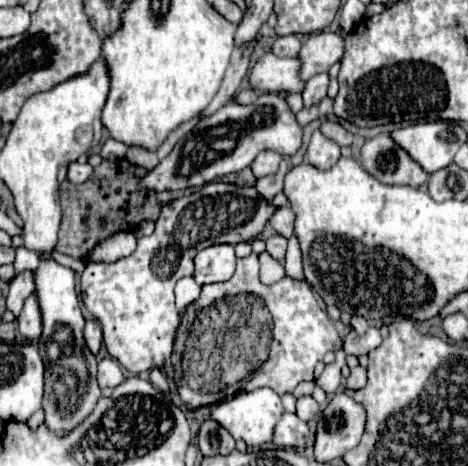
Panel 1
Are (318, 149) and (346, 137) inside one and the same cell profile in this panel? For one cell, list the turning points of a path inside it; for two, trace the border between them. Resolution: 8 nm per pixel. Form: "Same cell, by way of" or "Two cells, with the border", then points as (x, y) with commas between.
Two cells, with the border (320, 129), (320, 131), (326, 137), (328, 137), (329, 140), (335, 141), (338, 145), (341, 145), (343, 148)

